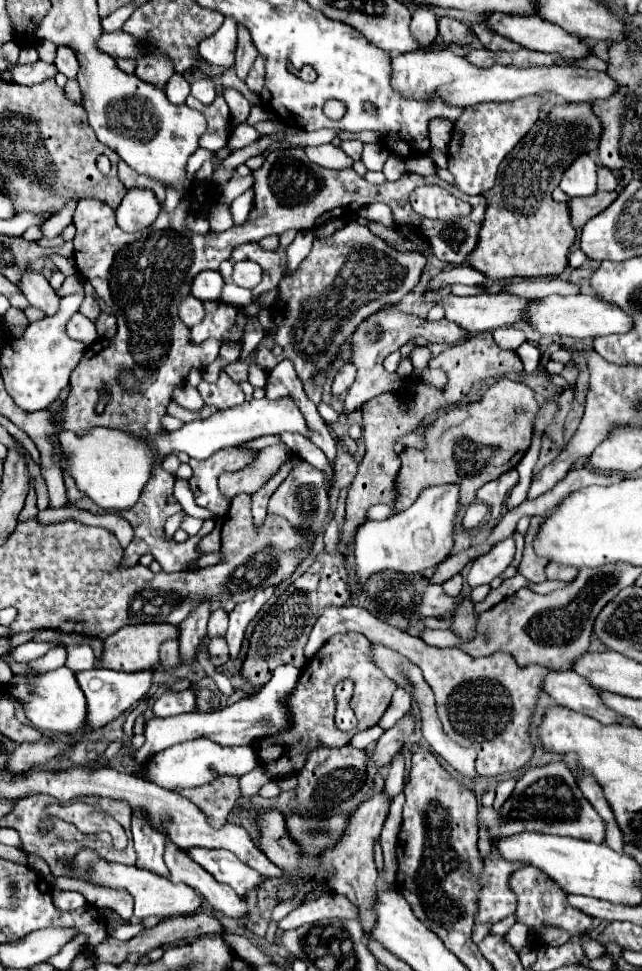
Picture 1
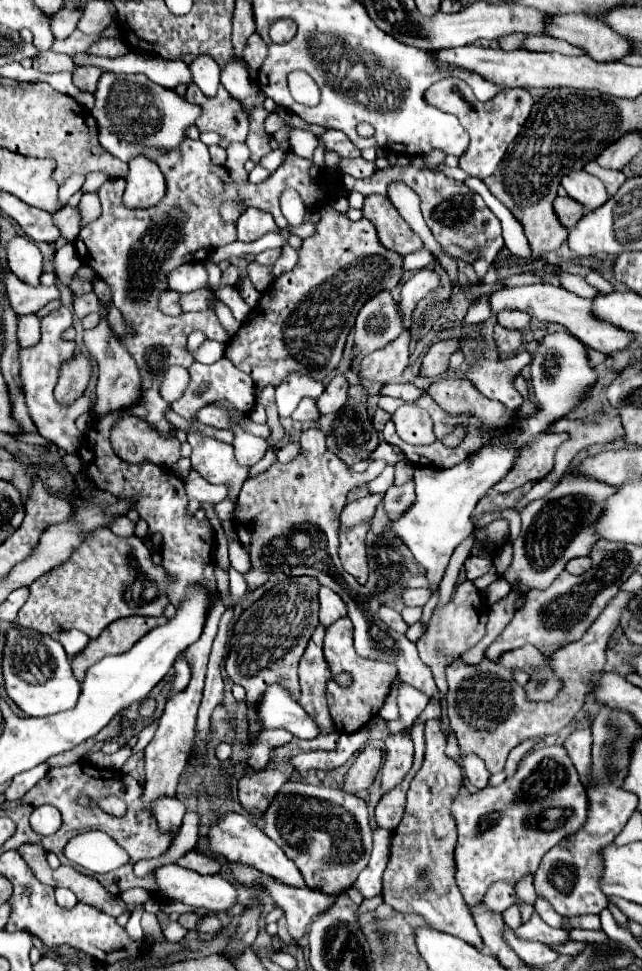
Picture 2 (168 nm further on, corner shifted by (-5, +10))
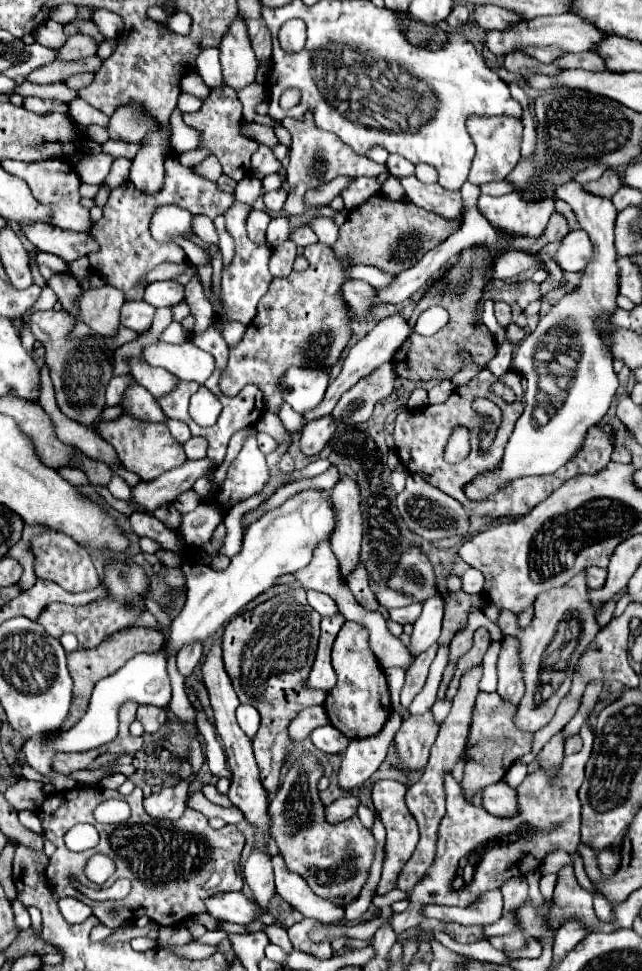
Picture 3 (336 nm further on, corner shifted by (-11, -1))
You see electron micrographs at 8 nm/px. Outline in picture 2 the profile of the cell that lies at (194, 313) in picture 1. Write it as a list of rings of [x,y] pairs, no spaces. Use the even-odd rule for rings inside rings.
[[[165,291],[165,293],[161,295],[161,299],[159,299],[161,311],[163,311],[165,315],[181,315],[183,311],[181,311],[181,305],[179,305],[179,297],[181,297],[181,295],[177,295],[177,291]]]

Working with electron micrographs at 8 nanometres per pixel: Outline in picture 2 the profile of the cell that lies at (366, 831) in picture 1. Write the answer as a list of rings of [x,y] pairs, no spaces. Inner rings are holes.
[[[395,733],[385,739],[385,761],[381,767],[381,791],[389,793],[409,773],[413,763],[413,741],[409,733]]]

